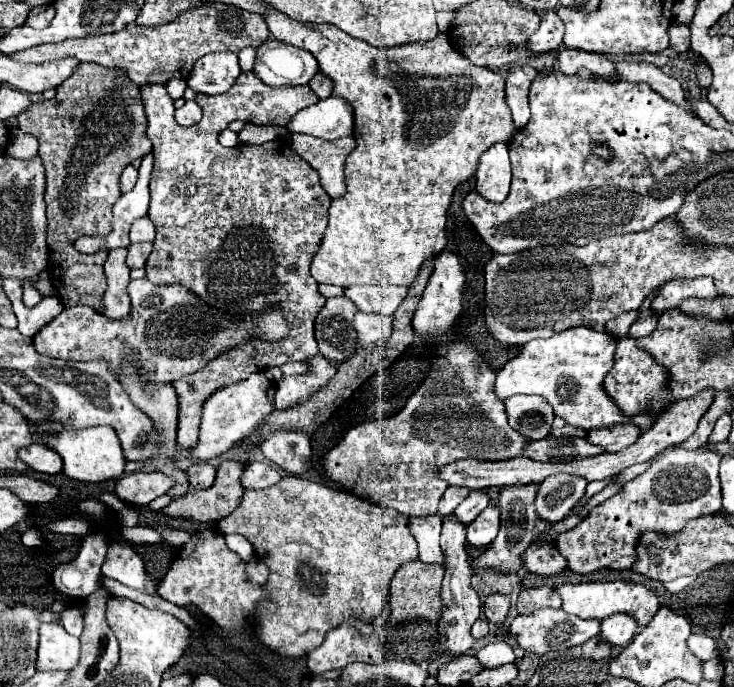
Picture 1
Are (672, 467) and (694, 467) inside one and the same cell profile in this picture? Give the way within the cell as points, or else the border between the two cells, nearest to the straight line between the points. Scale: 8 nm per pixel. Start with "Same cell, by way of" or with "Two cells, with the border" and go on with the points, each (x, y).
Same cell, by way of (683, 470)

